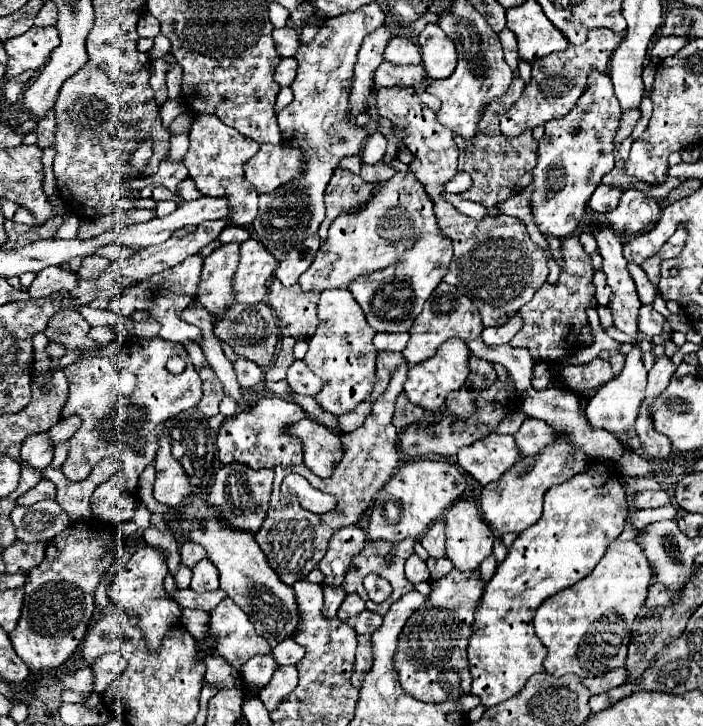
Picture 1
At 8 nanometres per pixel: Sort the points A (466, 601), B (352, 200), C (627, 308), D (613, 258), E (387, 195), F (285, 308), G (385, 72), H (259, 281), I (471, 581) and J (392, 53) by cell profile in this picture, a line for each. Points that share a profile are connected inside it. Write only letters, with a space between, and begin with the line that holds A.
A I
B
C D
E
F
G
H
J

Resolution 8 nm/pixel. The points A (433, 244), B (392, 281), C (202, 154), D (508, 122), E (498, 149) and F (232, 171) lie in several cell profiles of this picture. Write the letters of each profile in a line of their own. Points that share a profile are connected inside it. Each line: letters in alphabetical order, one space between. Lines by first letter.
A B
C F
D
E

